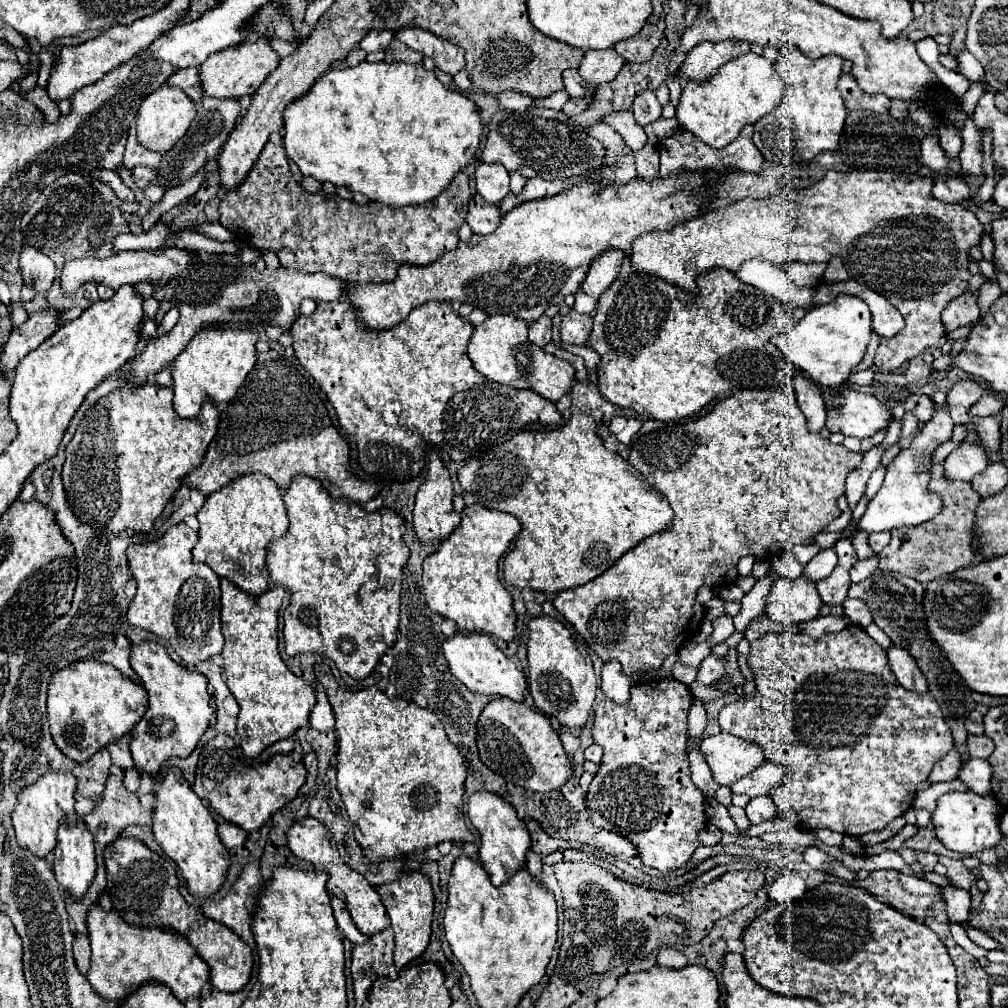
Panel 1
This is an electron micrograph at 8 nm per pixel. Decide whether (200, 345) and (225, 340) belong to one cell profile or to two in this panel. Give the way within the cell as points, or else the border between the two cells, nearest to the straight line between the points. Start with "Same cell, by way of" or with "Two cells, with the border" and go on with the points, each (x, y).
Same cell, by way of (213, 343)

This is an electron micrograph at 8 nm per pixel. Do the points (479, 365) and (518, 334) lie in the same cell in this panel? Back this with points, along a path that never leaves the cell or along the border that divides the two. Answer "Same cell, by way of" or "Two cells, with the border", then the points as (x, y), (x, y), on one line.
Same cell, by way of (494, 341)

